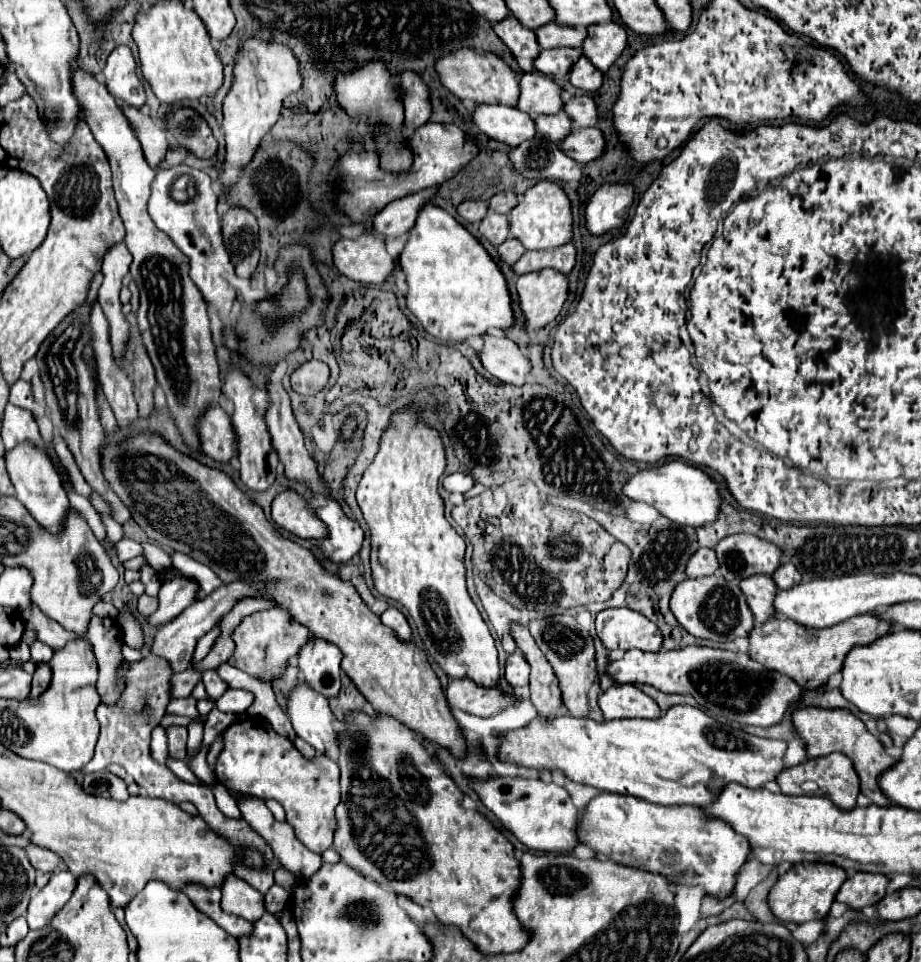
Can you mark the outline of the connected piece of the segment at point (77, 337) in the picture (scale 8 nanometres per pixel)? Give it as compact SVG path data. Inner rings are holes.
M97 273L95 281L91 283L89 289L89 297L83 303L81 309L77 309L75 313L69 313L61 325L57 329L53 329L49 333L49 337L41 343L35 361L39 365L39 373L45 385L45 401L47 401L47 409L55 427L55 433L61 435L71 453L75 455L75 461L83 473L83 477L87 479L87 483L99 491L113 507L113 519L119 523L127 523L131 519L131 511L123 505L123 501L111 493L111 487L107 483L107 479L103 477L103 467L101 467L101 451L105 447L105 433L99 425L99 417L97 417L97 405L95 405L95 379L91 369L87 369L87 365L83 365L83 345L87 345L91 341L89 337L89 311L91 311L91 303L97 297L97 289L103 281L103 275Z

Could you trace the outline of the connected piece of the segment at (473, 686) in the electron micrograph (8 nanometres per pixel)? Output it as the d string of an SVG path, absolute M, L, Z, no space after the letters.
M451 679L445 687L451 709L461 709L477 717L493 717L511 701L497 689L483 689L471 679Z

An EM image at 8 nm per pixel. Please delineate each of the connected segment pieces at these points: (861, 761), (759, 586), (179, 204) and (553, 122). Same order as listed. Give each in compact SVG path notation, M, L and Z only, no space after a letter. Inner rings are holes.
M805 707L805 709L797 709L793 713L793 725L795 725L797 733L807 741L809 757L821 757L821 755L829 755L829 753L835 753L835 751L847 755L853 761L855 771L861 779L861 793L867 795L879 807L889 807L891 805L891 801L881 791L877 781L879 781L881 773L885 773L887 769L891 769L897 763L897 759L887 755L881 741L877 737L873 737L855 715L851 715L845 709Z
M769 575L747 577L747 581L741 581L741 589L747 597L749 609L753 611L757 623L763 623L775 615L773 599L777 593L777 585Z
M177 165L171 169L157 171L153 185L151 185L149 215L155 223L155 227L161 229L163 233L167 233L171 237L171 241L189 257L191 279L195 281L195 285L203 293L205 301L209 301L217 307L221 323L229 331L233 327L233 321L229 319L229 311L233 307L233 301L237 299L235 289L233 289L233 281L231 281L235 277L235 269L233 269L229 253L223 245L221 219L217 215L217 195L211 187L211 177L205 171L193 169L189 165ZM183 175L189 175L189 187L191 187L193 195L191 197L187 195L185 201L177 201L173 197L173 185Z
M555 113L555 115L543 115L543 117L535 117L535 125L539 129L539 137L547 137L555 143L561 143L573 129L573 121L569 119L569 115L563 113Z

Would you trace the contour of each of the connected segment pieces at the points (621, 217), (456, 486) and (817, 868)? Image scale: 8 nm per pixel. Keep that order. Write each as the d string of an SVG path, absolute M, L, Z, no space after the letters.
M629 181L603 183L587 205L587 229L593 235L621 231L627 219L627 209L633 203L635 187Z
M457 471L453 475L447 475L443 479L443 487L449 491L449 493L467 493L471 487L473 487L473 477L469 473L463 473L463 471Z
M795 863L787 873L779 877L779 881L773 885L769 893L769 905L771 911L787 921L787 923L805 923L811 919L825 917L829 913L831 903L835 901L835 893L847 879L847 873L839 865L823 865L823 863Z

